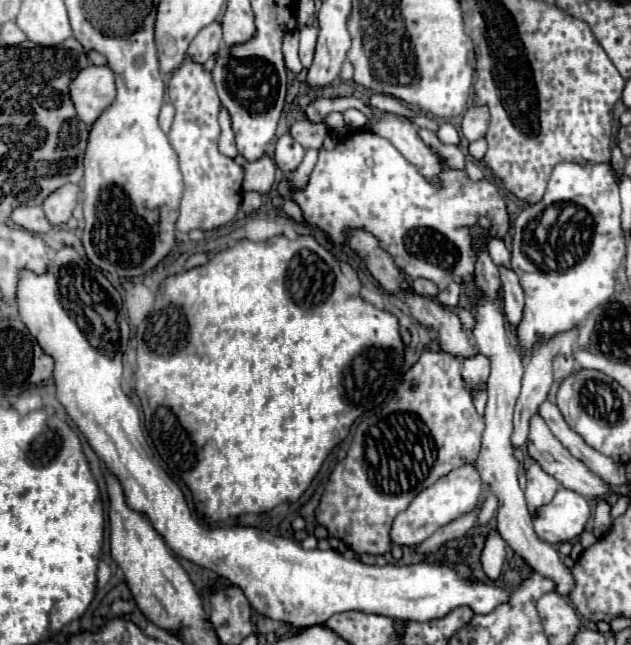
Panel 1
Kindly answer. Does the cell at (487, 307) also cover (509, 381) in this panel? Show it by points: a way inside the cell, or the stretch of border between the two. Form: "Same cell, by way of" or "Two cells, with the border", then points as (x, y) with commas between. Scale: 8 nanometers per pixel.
Same cell, by way of (499, 344)

